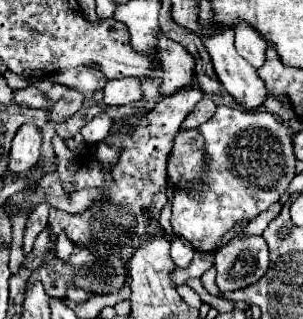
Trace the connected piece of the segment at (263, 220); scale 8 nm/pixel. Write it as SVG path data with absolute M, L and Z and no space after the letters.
M276 202L276 204L272 204L272 206L270 206L270 210L264 210L256 220L250 220L250 222L248 222L248 226L244 226L240 234L260 236L260 234L264 232L264 228L268 226L268 222L270 222L270 220L274 220L274 218L280 214L280 210L282 210L282 208L280 208L280 204L278 204L278 202Z

